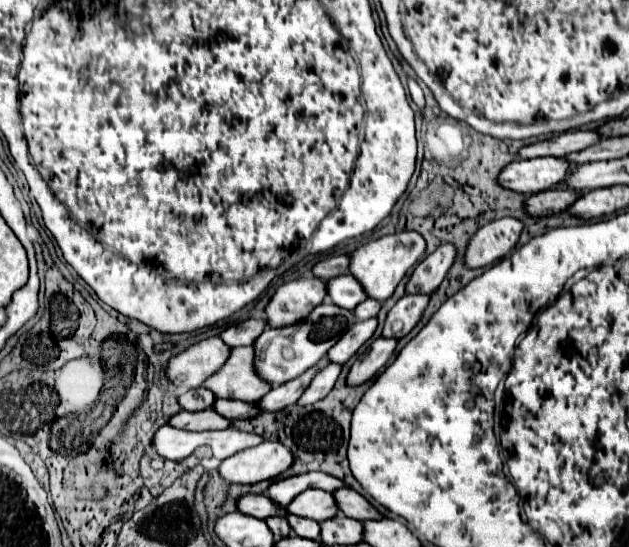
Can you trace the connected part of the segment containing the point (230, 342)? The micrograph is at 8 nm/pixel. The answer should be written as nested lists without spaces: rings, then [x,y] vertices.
[[[246,319],[240,321],[232,327],[226,327],[220,333],[220,339],[224,339],[224,343],[228,347],[238,347],[238,345],[252,345],[256,341],[256,337],[266,329],[266,321],[264,319]]]

